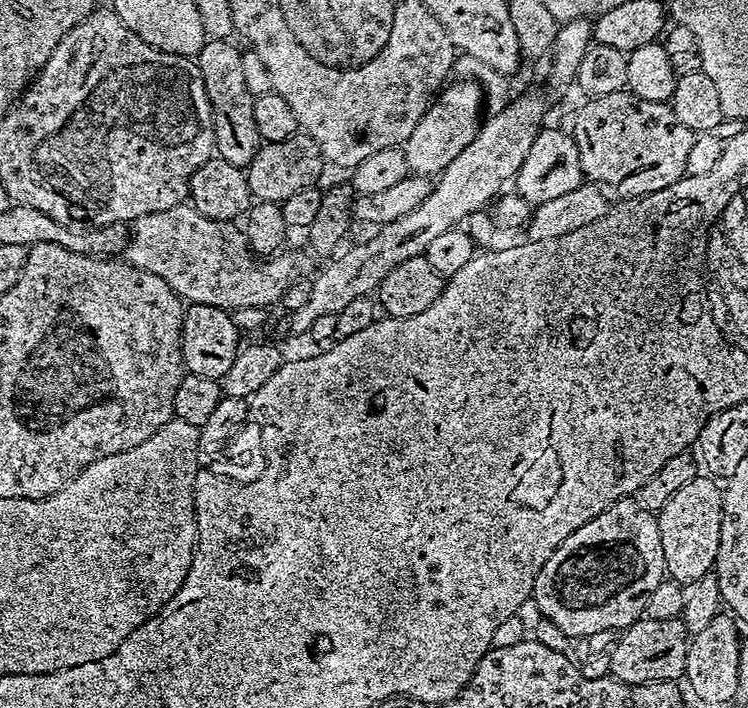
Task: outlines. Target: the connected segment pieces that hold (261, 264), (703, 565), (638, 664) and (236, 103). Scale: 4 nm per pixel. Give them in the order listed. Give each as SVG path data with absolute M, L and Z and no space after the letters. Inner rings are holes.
M185 202L178 206L170 206L170 210L158 210L154 214L146 214L142 218L134 221L130 228L131 237L128 239L128 247L122 253L123 259L127 263L132 264L136 268L146 270L150 274L158 274L158 278L162 278L162 282L166 282L166 286L170 286L180 295L181 300L188 304L205 304L206 306L218 306L219 308L227 308L235 310L240 307L262 307L271 309L272 304L279 305L284 299L284 291L287 290L290 277L293 275L292 268L286 261L281 258L261 258L253 252L248 244L248 237L244 234L244 229L239 223L231 220L211 220L202 214L198 214L198 210L193 208L191 203Z
M697 474L693 480L686 482L670 502L658 514L660 533L662 534L662 552L664 567L672 580L683 586L692 586L704 575L713 571L718 558L718 542L722 542L722 518L724 517L724 493L721 485L707 474Z
M680 618L672 620L635 620L615 637L607 657L611 675L627 684L647 684L650 680L679 681L687 670L690 641L687 628ZM612 656L612 657L611 657Z
M231 39L208 40L202 46L200 55L195 57L195 62L200 67L202 82L206 86L206 98L212 111L215 155L226 162L234 162L234 166L247 169L255 158L256 151L262 146L262 141L258 125L254 122L254 98L250 90L246 90L246 77L242 74L242 52L232 43Z

